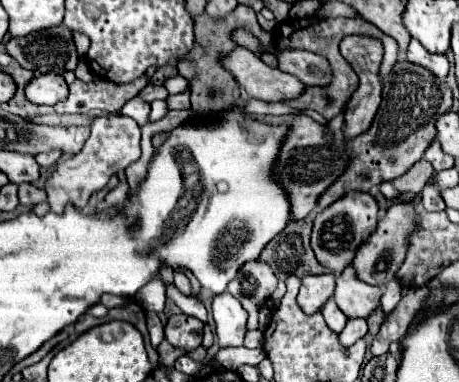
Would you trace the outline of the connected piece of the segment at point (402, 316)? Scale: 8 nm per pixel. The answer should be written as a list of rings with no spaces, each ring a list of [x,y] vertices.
[[[425,285],[423,287],[409,287],[409,291],[403,295],[399,305],[389,313],[389,317],[381,325],[381,331],[373,339],[371,353],[375,357],[387,353],[389,345],[393,341],[399,341],[401,337],[405,337],[407,327],[413,321],[413,317],[417,315],[417,311],[421,309],[427,293],[429,293],[429,289],[425,289]]]

